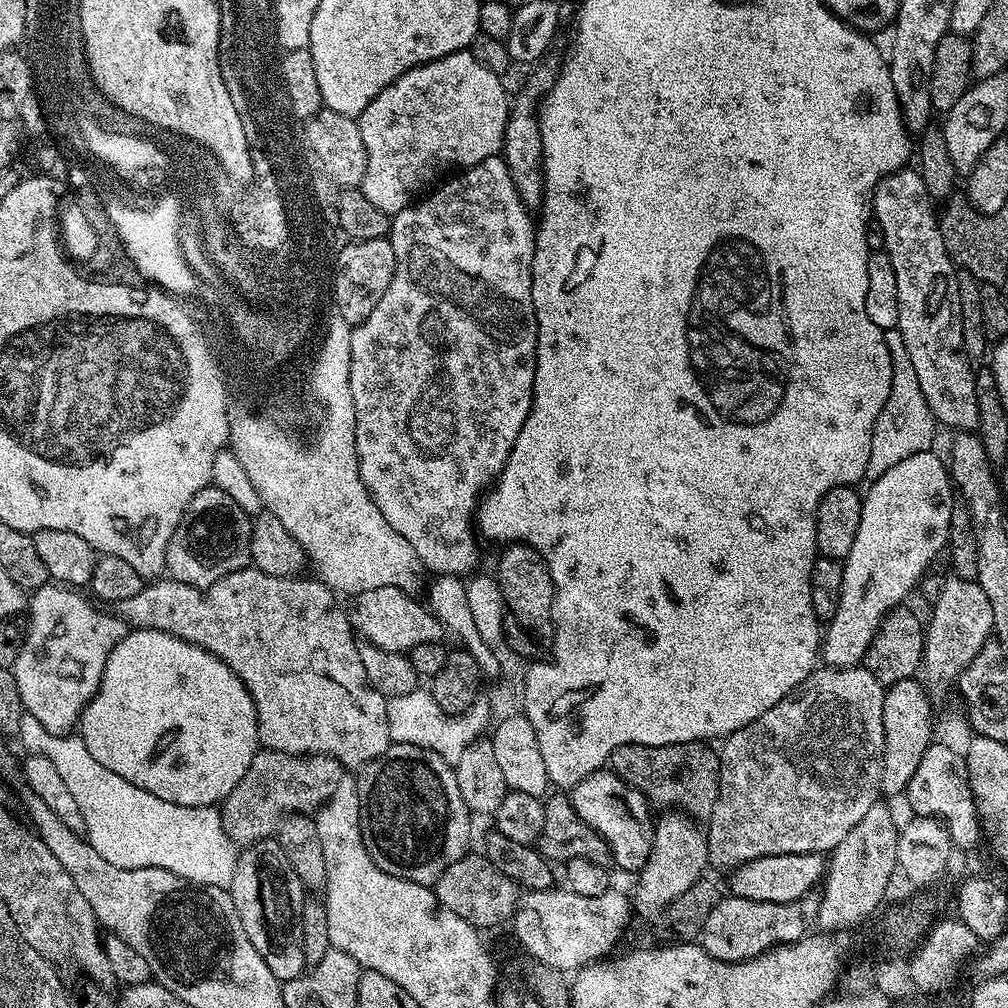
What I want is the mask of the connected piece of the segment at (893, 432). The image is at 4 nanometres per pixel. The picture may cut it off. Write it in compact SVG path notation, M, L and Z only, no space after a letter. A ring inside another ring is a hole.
M887 329L884 341L892 355L892 381L890 398L886 398L886 406L882 406L882 414L878 414L878 422L874 422L872 431L867 470L867 475L872 478L885 474L886 470L912 454L931 449L938 429L938 421L926 402L926 394L922 394L922 386L918 386L918 374L914 371L914 362L910 362L910 354L906 354L906 342L902 342L900 329Z

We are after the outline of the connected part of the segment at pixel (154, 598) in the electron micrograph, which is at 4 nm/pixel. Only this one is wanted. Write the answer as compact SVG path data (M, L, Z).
M249 566L226 574L226 578L218 578L218 582L214 582L205 591L203 588L195 588L171 578L160 578L155 582L145 583L144 588L138 590L138 594L134 594L134 598L126 598L115 604L114 608L120 619L133 629L149 628L150 630L162 630L166 634L174 634L194 646L205 648L210 654L214 654L222 662L226 662L226 666L230 666L230 670L234 670L234 674L238 674L238 678L242 678L250 698L254 702L256 721L258 722L258 738L260 744L267 751L285 752L291 756L303 757L309 754L332 756L339 764L344 765L345 769L359 770L374 758L381 756L388 749L388 745L392 743L390 722L388 721L388 700L381 692L370 686L370 682L366 678L366 670L362 670L362 658L358 658L358 636L353 629L349 613L345 609L344 612L340 609L339 602L341 603L341 601L338 599L337 593L333 592L331 588L327 588L325 584L321 584L319 579L304 579L303 575L275 576L258 567Z

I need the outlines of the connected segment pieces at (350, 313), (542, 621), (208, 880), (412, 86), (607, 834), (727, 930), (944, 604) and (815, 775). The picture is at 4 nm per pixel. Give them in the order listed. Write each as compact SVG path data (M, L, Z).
M378 236L369 240L354 241L341 250L334 273L334 308L347 324L361 324L370 310L382 302L382 294L394 278L394 246L391 239Z
M512 542L503 549L500 565L494 569L504 595L504 606L512 612L518 622L537 642L551 641L554 636L552 603L554 602L554 586L550 578L550 570L538 549L530 544Z
M27 714L22 718L18 743L25 748L25 753L37 752L50 758L50 762L54 762L62 782L66 782L74 802L78 802L78 810L82 810L83 835L88 844L94 846L94 850L98 850L98 854L102 854L106 862L110 862L110 866L165 868L178 874L182 879L189 880L191 884L209 884L225 890L231 889L238 848L232 843L228 831L224 828L224 818L219 807L195 808L166 802L166 798L158 798L126 782L126 778L118 778L114 770L106 770L106 766L102 766L102 762L98 762L90 755L90 750L86 750L86 742L82 742L79 735L50 734L44 729L42 722L38 722L38 718Z
M465 50L432 60L428 64L419 64L417 68L411 68L408 72L403 72L393 84L386 86L386 90L382 90L382 94L378 94L378 98L374 98L374 102L370 102L370 106L366 106L366 110L358 118L358 123L362 130L362 142L366 146L366 174L364 175L364 183L362 185L366 198L370 198L370 202L374 202L374 206L378 206L378 210L395 214L401 212L403 208L409 208L425 189L435 185L441 179L439 176L443 172L449 171L448 173L451 173L453 170L467 170L473 168L475 164L482 162L486 158L501 155L506 126L508 125L510 92L508 96L508 92L504 89L504 84L500 80L503 80L501 73L494 70L486 70L486 66L482 66L482 62L478 62L478 58L474 58L471 50Z
M611 770L595 772L578 782L570 790L570 799L578 818L582 818L586 826L594 829L608 843L612 851L612 864L632 874L639 873L652 853L654 816L648 813L648 799Z
M728 894L720 899L714 910L710 910L710 918L706 918L706 926L698 940L709 954L727 964L752 960L777 944L803 940L817 927L819 905L820 898L816 894L803 896L794 902L754 902L750 898Z
M955 574L949 576L936 596L932 617L926 620L922 668L925 673L928 671L932 680L956 682L964 668L974 662L974 654L978 654L978 650L982 650L982 646L993 635L994 610L990 610L990 598L986 598L986 590L982 590L974 578L961 578Z
M829 666L817 667L810 673L789 696L782 698L766 714L758 714L754 722L742 726L742 730L731 732L723 741L724 749L719 749L720 757L720 789L711 816L706 821L708 833L708 862L714 869L731 870L739 864L750 862L754 858L766 858L770 854L806 854L807 852L831 853L832 849L858 826L860 819L865 816L870 806L878 803L881 795L880 779L884 776L884 731L882 730L882 706L886 688L870 674L866 666L835 668Z

